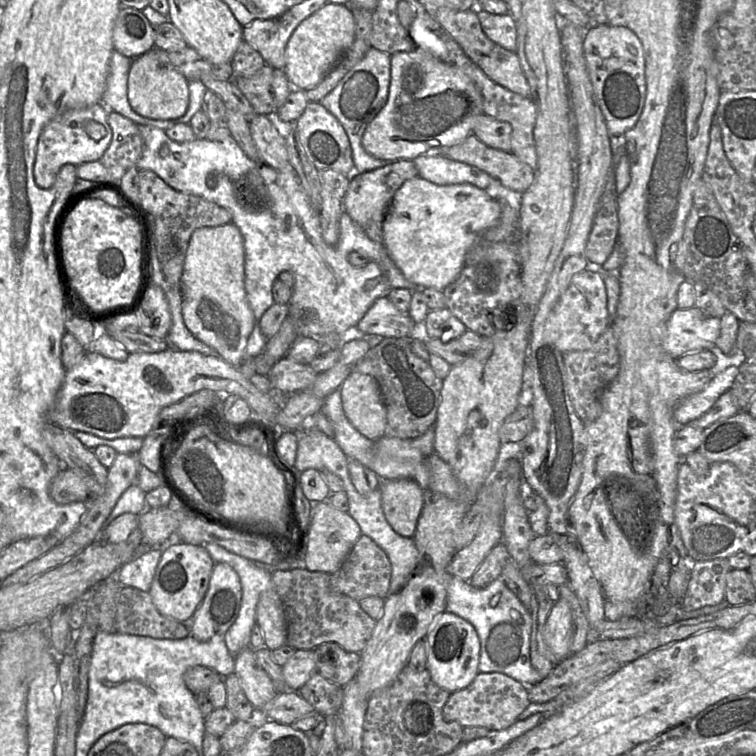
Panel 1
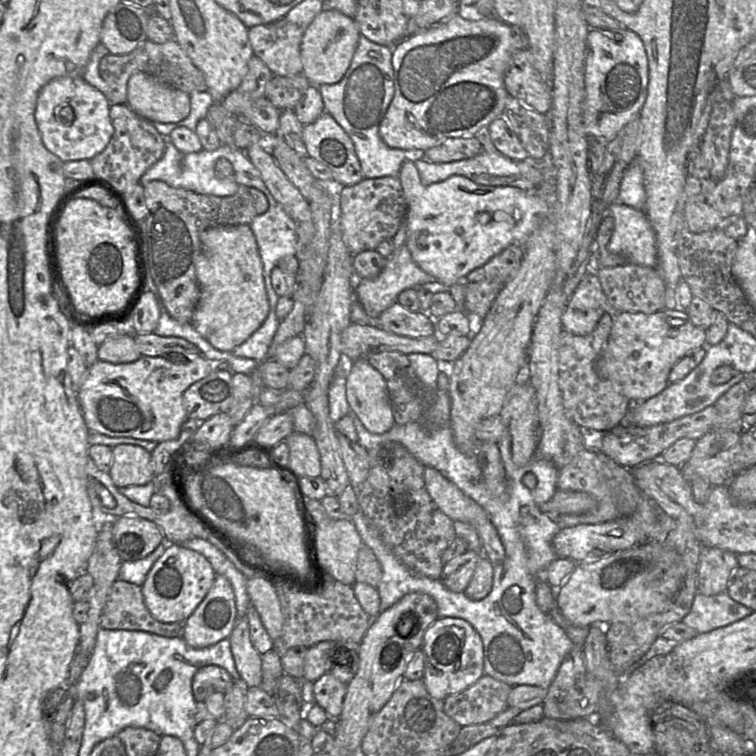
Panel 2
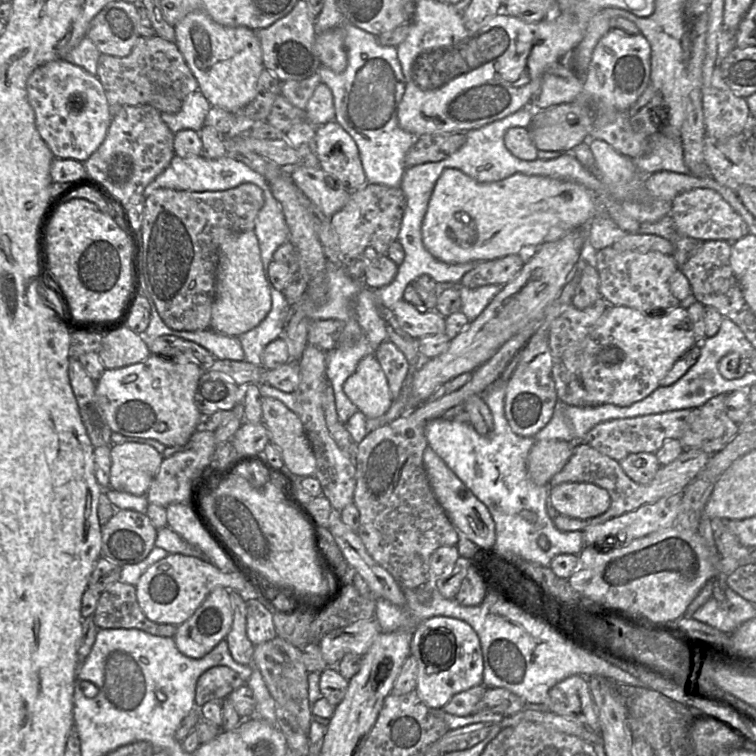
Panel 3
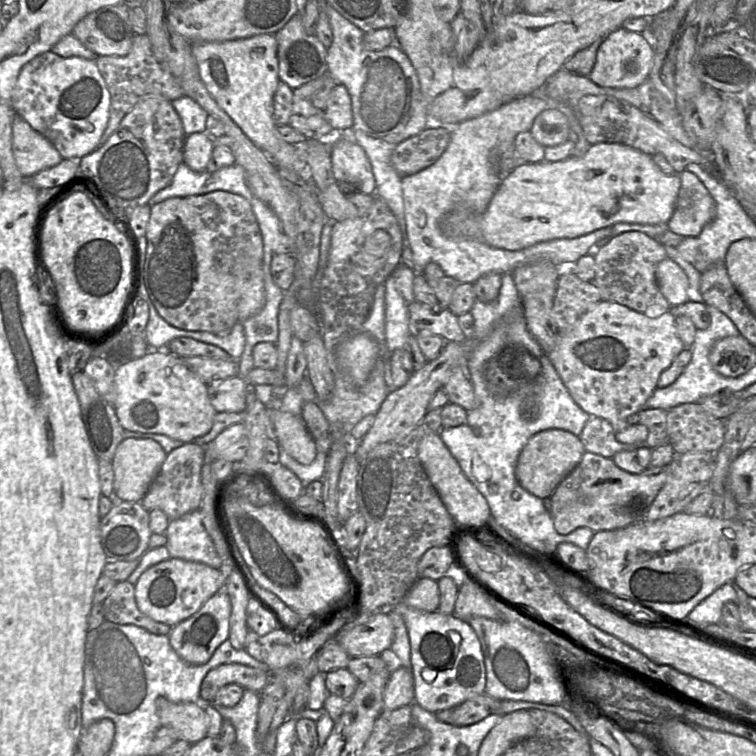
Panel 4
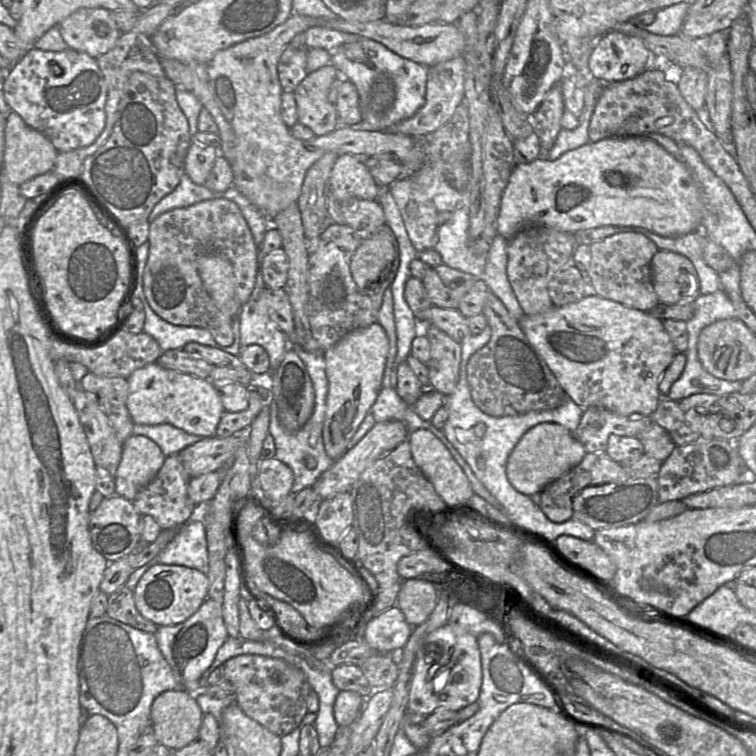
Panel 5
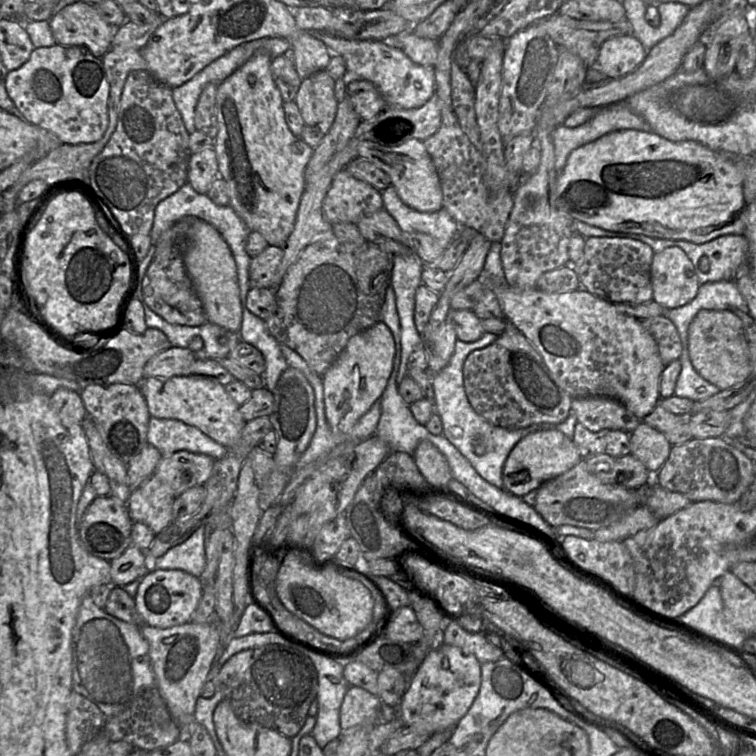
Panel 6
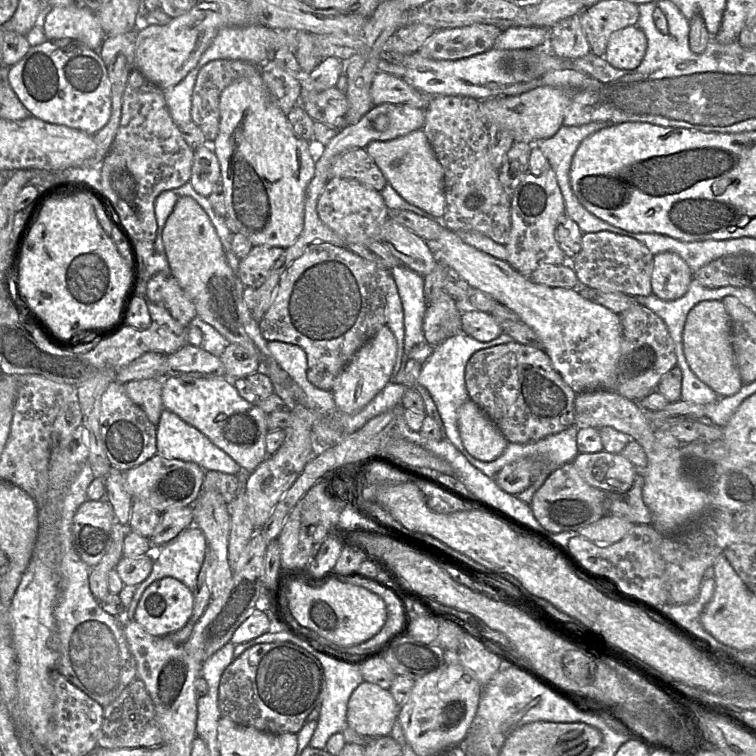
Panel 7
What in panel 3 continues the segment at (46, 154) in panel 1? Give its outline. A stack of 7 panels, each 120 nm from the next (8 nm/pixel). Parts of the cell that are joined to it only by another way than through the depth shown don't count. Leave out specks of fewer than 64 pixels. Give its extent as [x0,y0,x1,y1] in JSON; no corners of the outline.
[26,59,112,162]

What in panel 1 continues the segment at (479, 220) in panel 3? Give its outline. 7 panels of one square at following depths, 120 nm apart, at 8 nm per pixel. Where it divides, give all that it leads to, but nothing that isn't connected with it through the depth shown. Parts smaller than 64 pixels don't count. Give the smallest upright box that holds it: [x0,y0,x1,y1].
[381,176,501,290]

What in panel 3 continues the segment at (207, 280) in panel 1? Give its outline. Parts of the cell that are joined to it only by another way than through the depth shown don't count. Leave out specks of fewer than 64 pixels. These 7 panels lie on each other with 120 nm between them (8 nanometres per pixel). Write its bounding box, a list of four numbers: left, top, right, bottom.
[209,227,272,337]

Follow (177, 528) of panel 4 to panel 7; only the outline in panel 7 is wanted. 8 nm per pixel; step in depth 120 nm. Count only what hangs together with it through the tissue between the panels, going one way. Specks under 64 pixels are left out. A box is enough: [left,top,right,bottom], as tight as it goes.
[116,525,207,620]

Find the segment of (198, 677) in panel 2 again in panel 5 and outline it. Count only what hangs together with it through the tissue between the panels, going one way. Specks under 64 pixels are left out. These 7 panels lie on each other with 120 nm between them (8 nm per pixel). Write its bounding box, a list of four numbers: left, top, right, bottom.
[208,654,311,736]

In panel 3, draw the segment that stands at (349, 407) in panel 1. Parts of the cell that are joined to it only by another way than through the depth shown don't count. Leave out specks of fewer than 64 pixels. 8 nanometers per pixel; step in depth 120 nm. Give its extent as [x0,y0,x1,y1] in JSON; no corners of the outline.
[344,355,391,418]

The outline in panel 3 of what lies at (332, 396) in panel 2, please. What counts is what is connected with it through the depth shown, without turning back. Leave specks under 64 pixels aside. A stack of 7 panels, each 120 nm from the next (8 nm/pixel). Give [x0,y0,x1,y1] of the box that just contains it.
[326,316,373,425]

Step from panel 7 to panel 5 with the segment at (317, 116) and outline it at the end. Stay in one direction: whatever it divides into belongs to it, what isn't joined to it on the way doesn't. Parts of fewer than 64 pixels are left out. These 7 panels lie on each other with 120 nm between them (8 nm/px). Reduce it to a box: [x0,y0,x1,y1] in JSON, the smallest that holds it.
[294,64,340,136]

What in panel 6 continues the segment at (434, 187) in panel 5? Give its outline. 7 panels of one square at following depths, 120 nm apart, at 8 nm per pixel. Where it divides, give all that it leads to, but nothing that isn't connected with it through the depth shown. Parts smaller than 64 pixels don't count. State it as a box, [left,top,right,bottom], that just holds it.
[382,186,461,249]

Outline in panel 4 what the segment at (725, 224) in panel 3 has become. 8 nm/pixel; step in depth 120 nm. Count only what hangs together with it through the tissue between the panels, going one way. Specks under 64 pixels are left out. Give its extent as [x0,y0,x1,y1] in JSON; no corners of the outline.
[667,172,716,237]

